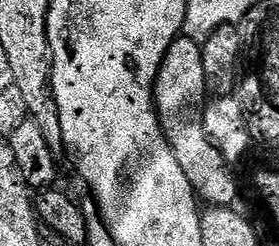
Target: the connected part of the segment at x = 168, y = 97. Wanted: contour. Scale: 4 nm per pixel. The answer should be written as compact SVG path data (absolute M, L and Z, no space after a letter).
M180 35L174 40L172 47L168 47L154 81L154 107L158 110L158 121L162 125L162 134L168 139L180 162L180 168L184 170L184 175L188 175L188 183L195 194L207 206L230 207L238 197L238 181L230 170L233 169L231 162L226 161L220 150L210 142L210 136L204 127L203 106L207 101L201 44Z

